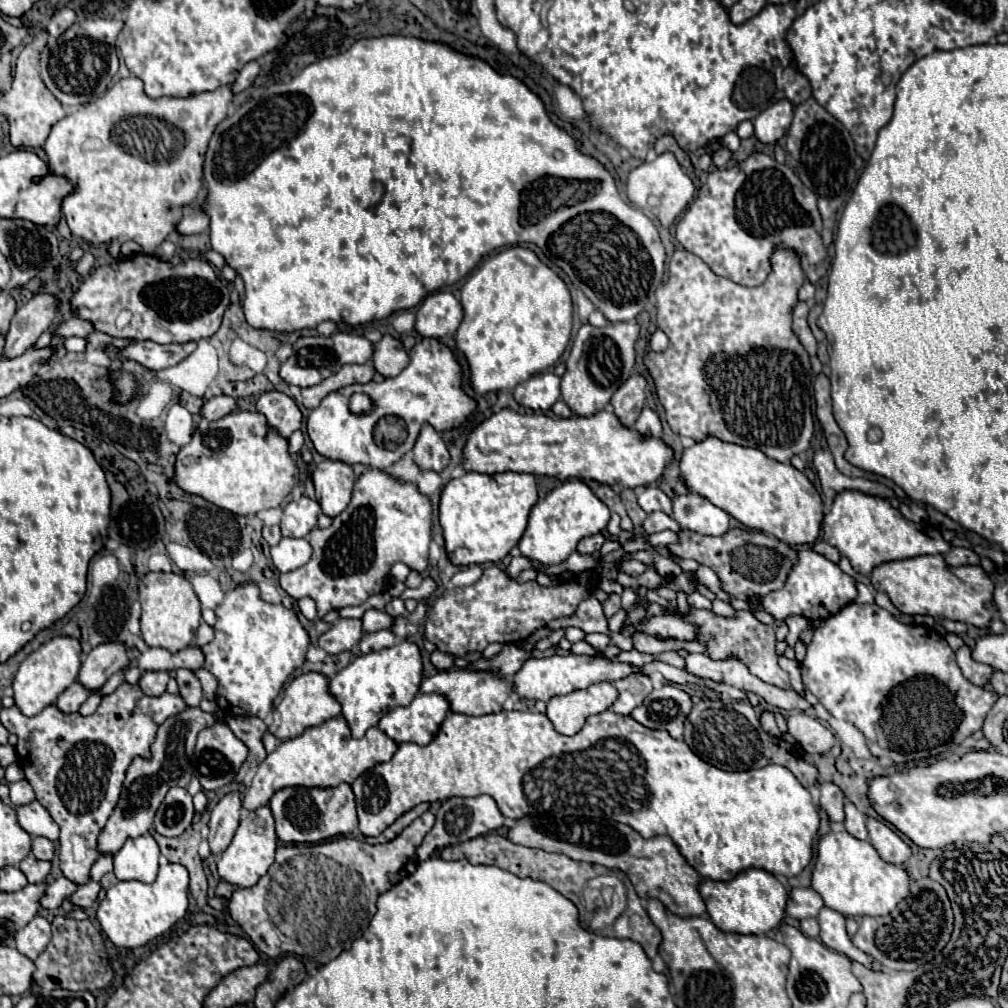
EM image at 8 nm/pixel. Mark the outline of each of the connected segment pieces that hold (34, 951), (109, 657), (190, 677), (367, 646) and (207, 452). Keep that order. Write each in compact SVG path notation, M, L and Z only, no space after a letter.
M34 916L24 928L16 932L16 948L30 960L38 958L38 954L48 946L48 940L50 922L44 916Z
M120 642L98 644L84 656L78 680L90 690L98 690L114 672L128 668L128 664L130 658L124 644Z
M176 670L176 682L178 682L178 690L182 700L188 706L198 706L202 700L202 686L198 682L198 678L192 674L192 670Z
M378 630L378 632L372 632L372 634L364 634L364 638L360 642L360 650L366 654L366 652L372 652L372 650L390 648L396 642L398 642L398 638L394 636L392 630Z
M238 410L216 422L204 420L196 428L192 442L186 444L178 452L174 480L182 490L186 490L190 494L198 494L198 496L210 500L212 504L226 508L234 514L248 516L248 514L256 514L266 508L278 508L280 502L298 484L298 466L288 452L288 440L284 436L280 436L274 428L270 428L268 422L264 420L264 416L260 416L258 412Z

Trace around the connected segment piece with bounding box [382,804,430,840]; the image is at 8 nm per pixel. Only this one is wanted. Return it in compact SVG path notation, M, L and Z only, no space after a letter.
M418 804L418 806L414 806L412 810L408 810L408 812L404 812L394 824L390 824L382 834L386 836L386 840L392 840L392 838L396 838L412 820L416 820L422 812L426 812L426 810L430 810L430 804Z

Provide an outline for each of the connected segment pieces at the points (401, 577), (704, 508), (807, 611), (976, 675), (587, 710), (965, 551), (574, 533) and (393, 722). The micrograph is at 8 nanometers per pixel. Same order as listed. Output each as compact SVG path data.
M398 562L391 567L388 573L388 577L390 579L393 578L395 581L398 582L405 582L408 574L410 573L410 570L411 569L408 568L408 566L406 566L404 563Z
M694 492L674 498L674 520L680 524L680 528L706 536L722 536L730 528L730 516Z
M800 550L798 552L798 564L792 568L786 584L782 590L776 590L762 600L762 610L768 612L774 620L786 620L786 616L800 614L808 620L816 618L830 618L838 614L848 602L852 602L858 596L856 580L840 570L838 564L830 562L822 554L814 550Z
M964 644L956 650L956 662L962 670L962 674L976 686L982 686L990 680L990 674L992 674L992 668L986 666L986 664L980 664L976 662L972 656L970 656L970 648Z
M612 682L592 684L586 690L574 690L566 696L554 696L548 700L546 716L560 734L572 736L580 732L586 718L608 710L618 698Z
M950 548L944 554L950 566L964 566L964 564L980 564L980 556L972 548Z
M568 480L562 486L554 488L544 500L540 500L528 520L528 528L518 544L520 552L532 560L542 564L560 564L572 552L576 552L576 544L586 538L602 532L610 520L608 506L582 482Z
M416 694L410 706L394 708L380 718L380 730L396 744L414 742L426 746L450 712L442 694Z

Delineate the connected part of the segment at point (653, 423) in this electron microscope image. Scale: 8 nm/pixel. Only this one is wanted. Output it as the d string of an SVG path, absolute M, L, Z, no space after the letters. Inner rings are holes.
M646 406L642 410L642 414L638 416L638 420L634 424L634 430L644 434L644 436L660 436L662 434L662 424L660 424L658 414Z

